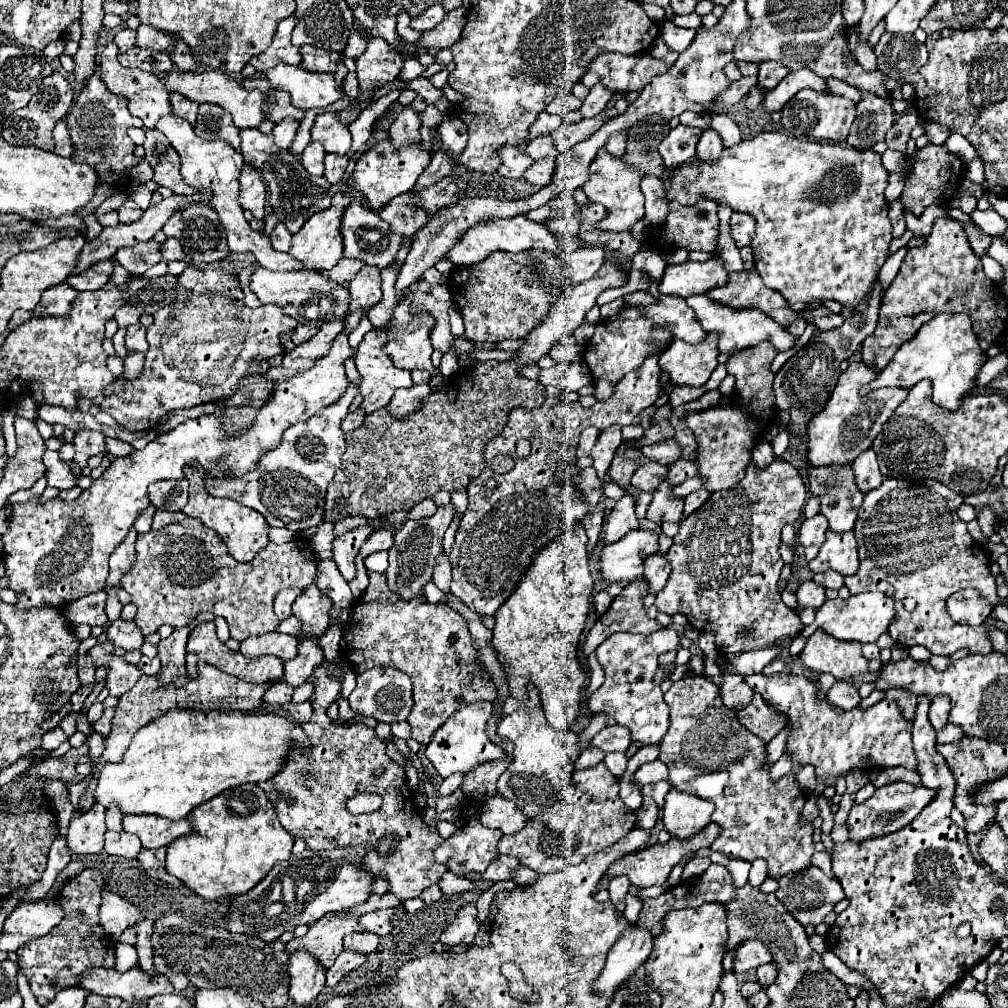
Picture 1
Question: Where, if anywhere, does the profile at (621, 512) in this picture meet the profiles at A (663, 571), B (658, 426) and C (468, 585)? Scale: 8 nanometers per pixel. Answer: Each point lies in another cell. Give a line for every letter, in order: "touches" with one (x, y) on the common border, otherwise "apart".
A: apart
B: apart
C: touches (603, 523)

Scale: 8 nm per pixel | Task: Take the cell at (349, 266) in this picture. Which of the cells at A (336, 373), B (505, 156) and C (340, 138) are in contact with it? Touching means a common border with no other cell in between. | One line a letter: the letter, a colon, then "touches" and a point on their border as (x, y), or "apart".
A: apart
B: apart
C: apart

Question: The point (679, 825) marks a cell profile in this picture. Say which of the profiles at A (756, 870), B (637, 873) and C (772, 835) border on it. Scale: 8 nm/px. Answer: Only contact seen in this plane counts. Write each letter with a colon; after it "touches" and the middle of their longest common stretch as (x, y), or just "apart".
A: apart
B: touches (691, 835)
C: touches (700, 797)

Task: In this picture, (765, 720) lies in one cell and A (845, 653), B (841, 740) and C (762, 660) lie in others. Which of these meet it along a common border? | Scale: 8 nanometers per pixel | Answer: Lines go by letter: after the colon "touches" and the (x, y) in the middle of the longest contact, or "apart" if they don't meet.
A: apart
B: touches (771, 705)
C: apart

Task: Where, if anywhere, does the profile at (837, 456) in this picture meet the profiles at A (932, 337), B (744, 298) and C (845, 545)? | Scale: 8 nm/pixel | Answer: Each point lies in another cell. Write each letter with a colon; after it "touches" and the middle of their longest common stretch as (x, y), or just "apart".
A: touches (879, 387)
B: apart
C: apart

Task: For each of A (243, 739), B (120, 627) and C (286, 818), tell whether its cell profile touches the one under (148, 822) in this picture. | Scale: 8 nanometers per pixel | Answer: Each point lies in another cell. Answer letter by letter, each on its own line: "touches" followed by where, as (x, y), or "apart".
A: touches (157, 815)
B: apart
C: apart

